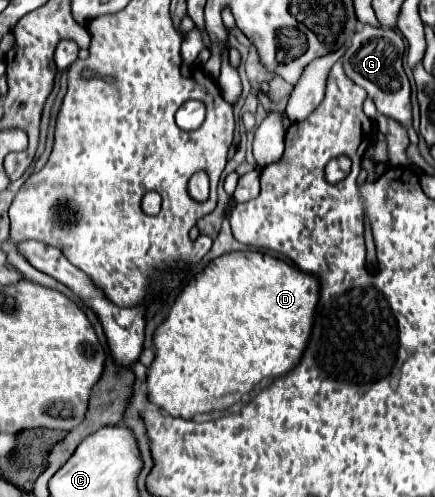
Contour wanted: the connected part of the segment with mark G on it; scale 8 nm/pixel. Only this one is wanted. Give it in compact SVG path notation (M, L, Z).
M363 26L353 36L351 46L343 56L343 68L345 68L345 74L351 80L355 80L355 84L365 88L367 96L375 102L377 112L403 124L403 128L407 128L410 142L417 144L419 135L411 126L411 86L403 70L403 52L405 52L405 42L393 30Z

